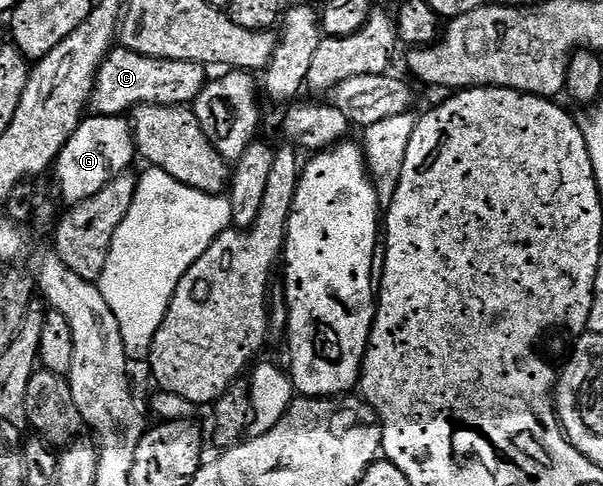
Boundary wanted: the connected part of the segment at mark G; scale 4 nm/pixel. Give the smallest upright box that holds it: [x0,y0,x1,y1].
[52,115,136,206]

